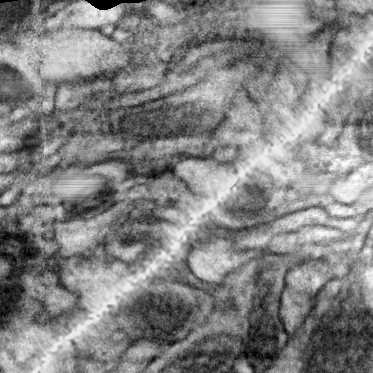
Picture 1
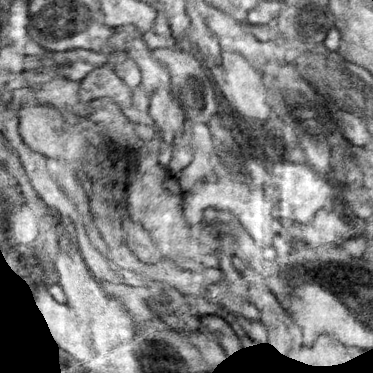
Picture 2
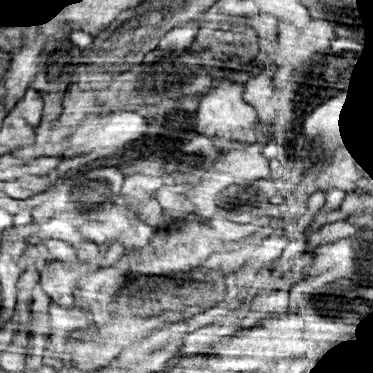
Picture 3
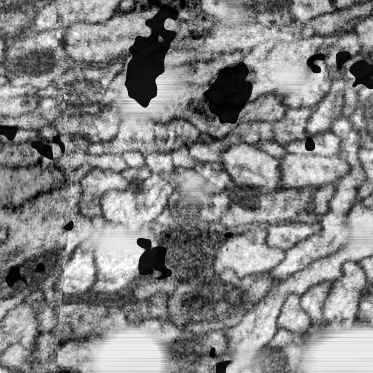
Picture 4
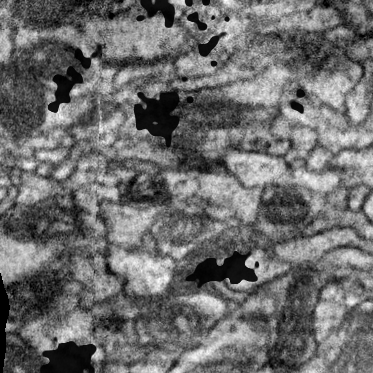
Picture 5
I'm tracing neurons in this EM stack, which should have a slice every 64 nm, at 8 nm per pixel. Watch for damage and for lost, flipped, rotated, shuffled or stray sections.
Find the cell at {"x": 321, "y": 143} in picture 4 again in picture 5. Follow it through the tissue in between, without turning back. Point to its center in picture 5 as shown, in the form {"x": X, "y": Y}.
{"x": 319, "y": 159}

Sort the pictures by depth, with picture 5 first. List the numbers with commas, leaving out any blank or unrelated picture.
5, 1, 3, 2, 4

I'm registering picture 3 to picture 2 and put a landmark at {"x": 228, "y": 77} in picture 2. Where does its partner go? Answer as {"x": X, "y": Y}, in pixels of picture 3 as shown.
{"x": 86, "y": 150}

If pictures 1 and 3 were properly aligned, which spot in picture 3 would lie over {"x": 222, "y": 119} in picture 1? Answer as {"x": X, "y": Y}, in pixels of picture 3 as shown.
{"x": 118, "y": 298}

